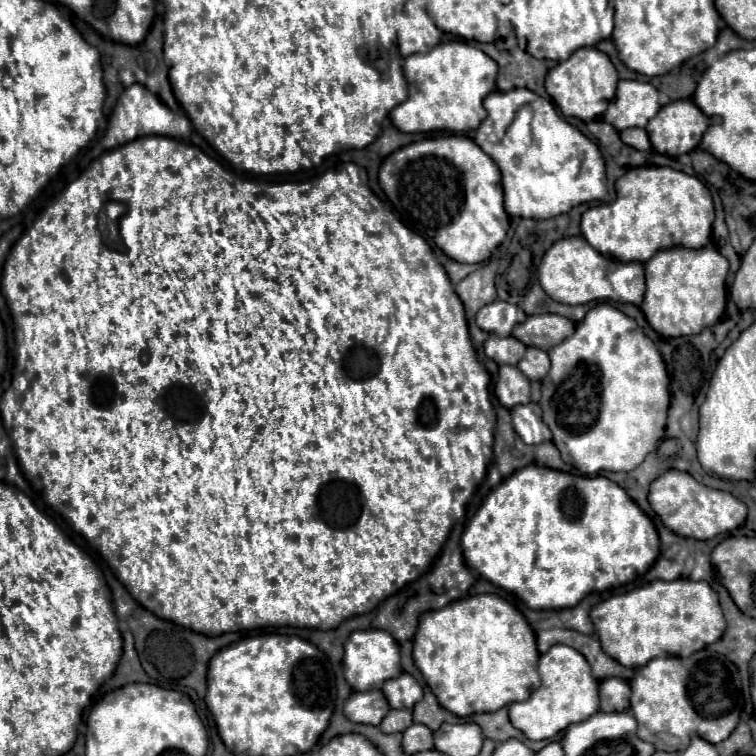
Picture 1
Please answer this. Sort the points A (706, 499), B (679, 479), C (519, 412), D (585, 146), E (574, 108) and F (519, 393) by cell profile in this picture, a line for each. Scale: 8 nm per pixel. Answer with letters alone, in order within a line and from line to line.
A B
C
D
E
F

